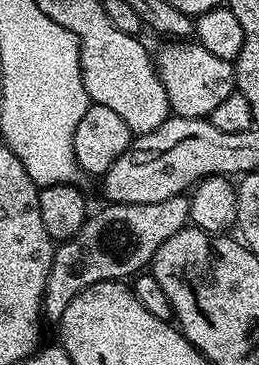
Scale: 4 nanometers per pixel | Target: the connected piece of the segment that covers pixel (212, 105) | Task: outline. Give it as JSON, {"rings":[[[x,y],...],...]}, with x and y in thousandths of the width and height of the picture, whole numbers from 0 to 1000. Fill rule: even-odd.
{"rings":[[[668,110],[622,140],[602,140],[598,167],[606,175],[606,203],[629,219],[629,241],[645,252],[653,299],[691,323],[803,323],[815,307],[830,307],[876,263],[907,255],[907,181],[876,164],[846,164],[846,153],[815,153],[799,132],[761,123],[757,112]]]}

